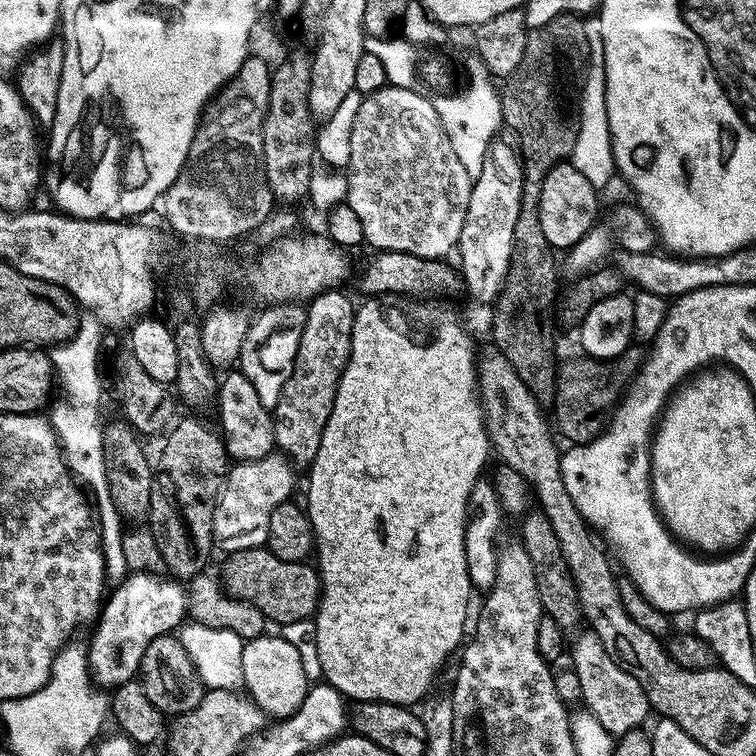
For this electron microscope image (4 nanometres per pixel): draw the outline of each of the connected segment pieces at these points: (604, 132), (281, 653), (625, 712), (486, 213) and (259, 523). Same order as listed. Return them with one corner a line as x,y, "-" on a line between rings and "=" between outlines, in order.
599,38
589,39
588,73
584,79
584,89
580,95
580,125
578,126
578,142
574,142
570,162
590,186
597,190
611,182
617,175
612,139
610,138
610,122
606,118
606,70
604,69
604,44
=
265,634
245,641
242,650
243,689
274,720
289,718
300,708
310,687
298,650
280,634
=
591,630
585,632
576,642
576,646
571,647
572,668
576,671
576,680
580,683
580,692
584,695
583,707
591,712
592,716
598,720
602,730
606,731
613,738
627,735
628,732
637,731
640,724
647,716
650,716
648,699
638,682
610,654
606,654
606,646
598,642
598,638
=
502,140
493,143
488,158
483,164
482,174
475,177
467,207
466,222
456,247
460,256
460,278
469,296
480,304
493,305
500,296
506,274
509,272
509,258
513,252
515,223
521,209
521,186
523,165
517,151
=
283,454
236,462
229,467
228,479
212,511
212,539
219,551
221,548
224,554
231,554
267,545
270,514
274,514
280,504
289,503
291,496
288,495
296,484
292,471
292,461

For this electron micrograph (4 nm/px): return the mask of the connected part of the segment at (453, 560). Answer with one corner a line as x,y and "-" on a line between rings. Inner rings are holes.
368,298
363,301
365,304
355,309
352,317
352,341
350,342
350,354
348,355
348,364
344,368
342,378
338,382
338,390
334,394
334,406
330,410
330,418
326,422
326,430
322,430
322,442
318,446
318,454
312,459
308,472
308,504
306,511
312,530
316,534
316,546
314,549
315,559
320,559
318,571
320,574
320,583
322,585
322,595
320,606
316,609
314,621
317,626
317,646
318,662
323,679
327,683
339,690
341,695
349,701
364,700
374,704
402,704
405,706
416,706
416,703
423,698
428,687
432,684
432,679
436,676
436,671
440,668
440,663
451,654
452,651
461,647
464,636
464,623
468,620
468,603
472,600
474,589
470,582
470,574
466,570
466,542
464,541
464,524
468,521
468,495
470,490
474,490
474,482
481,479
484,463
490,456
490,441
488,438
488,427
484,424
484,406
480,399
478,391
478,355
472,349
472,340
468,337
468,332
462,325
456,321
456,312
448,305
448,302
416,302
412,309
409,310
408,316
384,316
385,301
380,298
-
412,324
420,332
412,332

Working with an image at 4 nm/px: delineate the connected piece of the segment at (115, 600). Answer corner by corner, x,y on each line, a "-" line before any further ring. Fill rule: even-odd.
133,572
113,588
116,589
113,590
112,597
103,601
98,612
92,644
87,645
92,679
108,690
131,681
139,673
146,646
150,646
154,638
175,633
185,623
188,611
185,585
164,574

